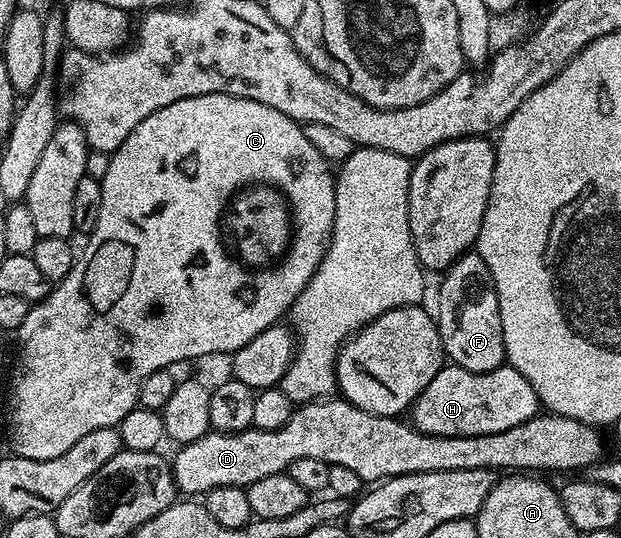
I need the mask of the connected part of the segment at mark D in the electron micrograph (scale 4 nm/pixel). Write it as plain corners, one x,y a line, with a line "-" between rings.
335,396
336,398
324,398
313,400
297,405
293,409
290,420
286,420
286,424
282,424
282,428
277,430
258,430
249,428
240,430
237,434
222,434
219,432
209,432
203,434
198,440
193,442
185,442
179,447
180,450
176,454
176,459
171,459
170,465
172,468
172,479
176,482
177,491
184,496
203,496
209,490
218,488
219,486
243,486
248,487
254,484
254,480
263,480
266,476
274,476
275,474
283,474
287,471
290,464
294,464
294,460
302,460
302,456
311,456
314,460
322,460
327,462
329,466
341,466
342,468
351,468
353,472
358,472
361,483
364,484
379,484
386,478
397,478
403,474
421,474
422,472
466,472
474,468
482,468
483,470
494,470
497,472
544,472
540,470
580,470
580,472
587,471
588,467
596,464
605,457
604,442
600,439
601,431
595,426
587,426
578,420
570,420
563,418
561,414
554,414
551,412
541,412
535,418
526,420
522,424
514,424
514,428
506,428
506,432
490,432
486,436
430,436
422,433
421,430
416,429
407,421
401,420
399,417
387,418
386,416
378,416
366,412
362,408
358,408
354,404
345,402
343,397

